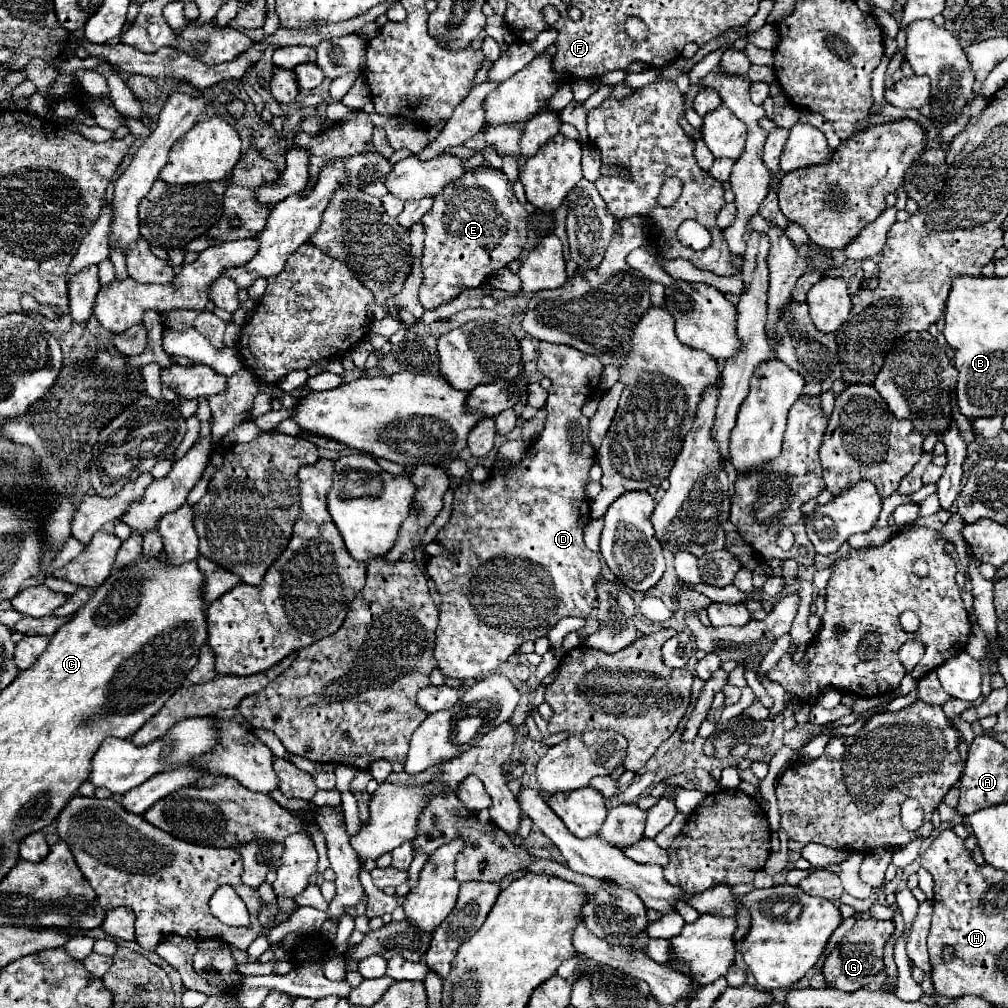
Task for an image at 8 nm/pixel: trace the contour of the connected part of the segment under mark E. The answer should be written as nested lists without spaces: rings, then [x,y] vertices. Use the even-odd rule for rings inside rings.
[[[477,168],[465,174],[465,178],[443,188],[439,196],[435,196],[433,208],[421,218],[425,226],[425,248],[423,248],[423,284],[419,288],[419,300],[425,310],[435,310],[441,304],[455,300],[465,288],[477,288],[489,280],[497,270],[505,268],[511,260],[521,256],[523,246],[527,244],[529,230],[529,214],[517,202],[513,188],[505,174],[495,168]]]

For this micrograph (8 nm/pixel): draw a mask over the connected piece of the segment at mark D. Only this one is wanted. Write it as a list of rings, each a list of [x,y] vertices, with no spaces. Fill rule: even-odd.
[[[539,342],[539,358],[537,358],[537,370],[541,374],[545,374],[553,384],[549,388],[549,400],[547,400],[547,422],[543,432],[539,434],[539,438],[531,444],[529,452],[525,454],[523,460],[519,462],[501,462],[493,466],[489,478],[485,482],[461,482],[455,488],[455,498],[453,498],[453,508],[451,508],[451,518],[449,522],[437,532],[435,542],[451,552],[453,556],[432,556],[427,562],[427,576],[435,582],[435,590],[441,596],[441,606],[439,606],[439,624],[437,624],[437,640],[435,640],[435,658],[437,658],[437,666],[445,676],[451,678],[483,678],[487,674],[491,674],[491,670],[495,670],[499,664],[507,662],[509,656],[515,654],[515,650],[527,642],[527,640],[537,640],[541,636],[547,636],[549,630],[567,616],[579,616],[579,618],[587,618],[593,602],[597,600],[597,590],[595,584],[601,576],[601,556],[597,552],[591,552],[584,542],[584,527],[591,520],[590,504],[585,498],[585,486],[589,484],[589,470],[595,464],[595,448],[593,444],[587,440],[587,432],[589,432],[589,420],[581,414],[581,406],[585,404],[585,394],[589,394],[589,390],[595,388],[595,384],[599,384],[601,372],[603,372],[603,364],[599,364],[599,360],[595,360],[595,356],[579,352],[575,348],[567,348],[563,344],[547,344],[547,342]]]

